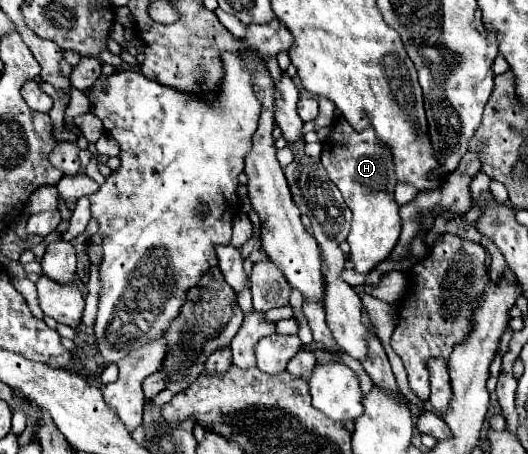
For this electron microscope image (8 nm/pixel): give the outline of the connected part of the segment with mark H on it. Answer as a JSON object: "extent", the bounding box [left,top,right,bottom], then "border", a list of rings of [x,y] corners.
{"extent":[321,111,401,273],"border":[[[335,111],[331,135],[323,141],[323,145],[321,165],[325,167],[337,189],[343,193],[347,207],[353,211],[353,223],[347,237],[347,243],[351,247],[349,259],[353,261],[355,271],[369,273],[377,263],[385,261],[391,255],[401,233],[399,205],[393,199],[397,185],[393,155],[389,153],[389,147],[385,147],[385,143],[379,141],[379,137],[373,133],[373,127],[353,131],[353,127],[345,123],[345,117],[341,117],[339,111]]]}

